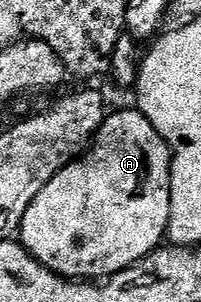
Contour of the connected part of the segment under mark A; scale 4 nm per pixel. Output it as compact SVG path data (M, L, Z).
M134 107L131 108L125 109L124 112L112 111L103 119L99 132L91 141L91 147L78 160L74 160L72 164L60 170L51 179L49 186L45 186L45 190L41 190L41 194L37 194L37 198L33 198L33 202L29 202L29 210L25 210L25 218L17 233L18 239L36 262L45 265L49 270L53 270L58 276L66 276L68 280L99 282L129 266L133 266L138 260L145 258L164 243L169 214L171 213L171 148L161 138L161 134L157 134L153 122L149 122L149 118L145 118L143 112Z

